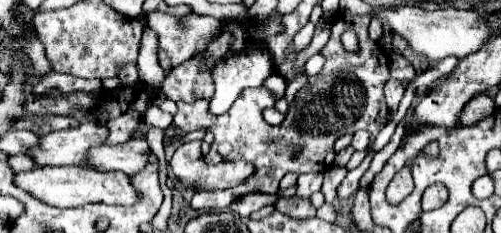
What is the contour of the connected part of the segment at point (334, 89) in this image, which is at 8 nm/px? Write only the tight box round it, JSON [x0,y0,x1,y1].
[174,16,390,210]

